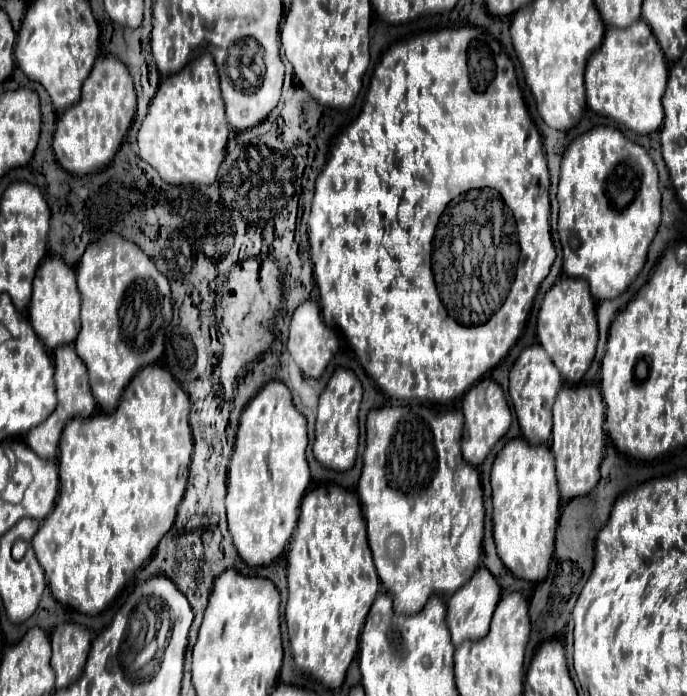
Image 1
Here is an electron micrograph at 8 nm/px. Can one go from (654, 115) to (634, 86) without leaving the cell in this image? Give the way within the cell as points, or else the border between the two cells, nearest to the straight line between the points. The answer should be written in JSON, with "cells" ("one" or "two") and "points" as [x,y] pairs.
{"cells":"one","points":[[650,113]]}

